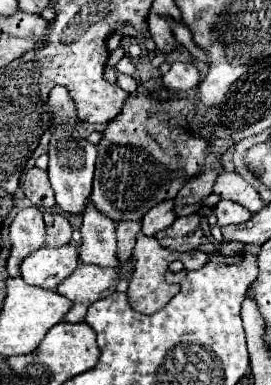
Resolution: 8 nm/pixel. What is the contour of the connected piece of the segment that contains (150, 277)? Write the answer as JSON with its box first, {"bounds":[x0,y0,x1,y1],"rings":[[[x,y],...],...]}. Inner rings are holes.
{"bounds":[130,233,182,315],"rings":[[[140,233],[132,257],[136,259],[136,269],[134,269],[132,277],[130,277],[130,307],[132,307],[134,311],[152,315],[152,313],[160,311],[164,305],[168,305],[168,301],[180,291],[180,285],[170,285],[170,283],[166,283],[164,275],[166,275],[166,271],[168,271],[170,261],[182,259],[182,255],[180,255],[180,253],[174,253],[174,251],[170,251],[170,249],[166,249],[166,247],[162,247],[154,237],[146,237],[146,235]]]}

